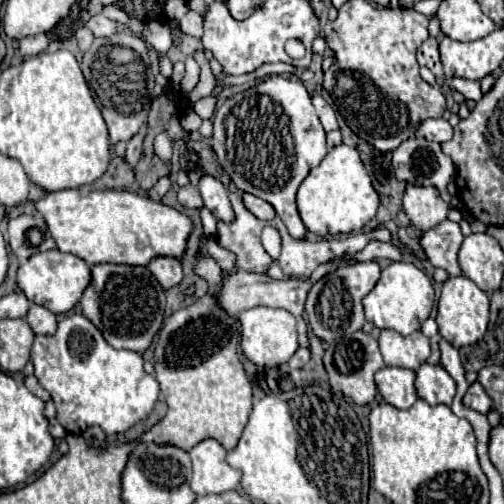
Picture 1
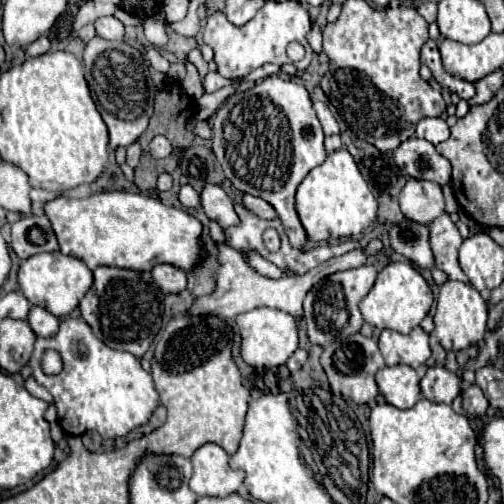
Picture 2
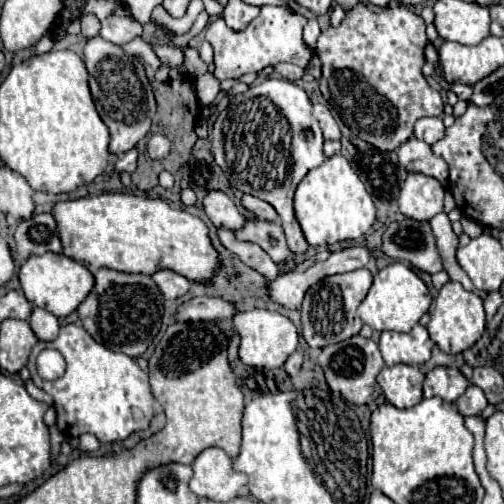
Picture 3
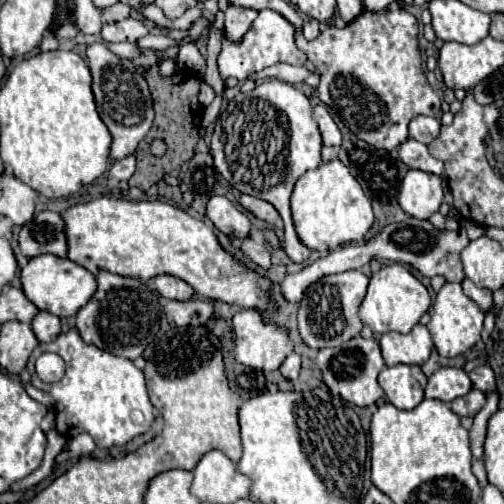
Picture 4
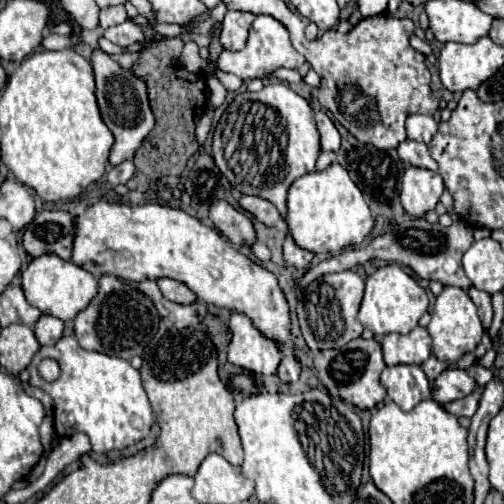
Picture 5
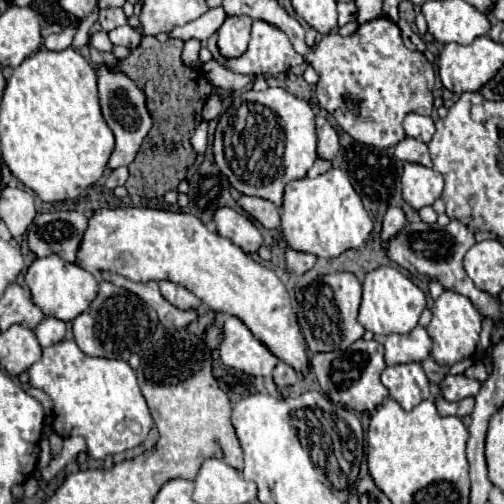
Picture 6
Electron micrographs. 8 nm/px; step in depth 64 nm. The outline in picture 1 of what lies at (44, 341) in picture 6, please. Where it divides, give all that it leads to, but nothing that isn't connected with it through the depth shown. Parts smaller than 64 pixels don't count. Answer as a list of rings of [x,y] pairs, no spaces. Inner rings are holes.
[[[38,304],[30,306],[30,310],[26,314],[26,322],[30,324],[34,334],[52,334],[52,332],[56,332],[56,324],[58,324],[56,316],[48,308],[38,306]]]

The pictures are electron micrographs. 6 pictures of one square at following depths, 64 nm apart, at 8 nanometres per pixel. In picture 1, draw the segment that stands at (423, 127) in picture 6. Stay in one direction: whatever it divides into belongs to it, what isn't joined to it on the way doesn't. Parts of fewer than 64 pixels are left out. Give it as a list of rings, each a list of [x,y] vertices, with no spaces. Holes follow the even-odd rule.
[[[430,118],[430,120],[424,120],[420,124],[420,134],[426,138],[426,140],[436,140],[436,142],[448,142],[452,140],[452,126],[448,124],[448,120],[444,118]]]

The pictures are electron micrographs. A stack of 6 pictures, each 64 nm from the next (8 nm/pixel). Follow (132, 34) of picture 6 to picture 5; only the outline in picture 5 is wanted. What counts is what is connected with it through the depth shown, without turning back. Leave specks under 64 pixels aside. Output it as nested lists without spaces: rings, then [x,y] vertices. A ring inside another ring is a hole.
[[[126,20],[122,24],[106,28],[104,30],[104,38],[108,38],[114,44],[120,44],[120,46],[130,46],[134,42],[142,42],[146,38],[146,34],[142,32],[142,28],[136,22]]]

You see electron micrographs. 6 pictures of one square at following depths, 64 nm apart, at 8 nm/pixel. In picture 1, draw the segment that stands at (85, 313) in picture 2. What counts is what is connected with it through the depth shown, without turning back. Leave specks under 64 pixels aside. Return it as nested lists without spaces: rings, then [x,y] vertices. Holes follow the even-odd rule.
[[[94,264],[92,280],[82,294],[80,304],[84,316],[88,316],[100,328],[100,332],[104,332],[108,344],[112,344],[116,350],[124,348],[142,354],[162,326],[166,300],[164,288],[146,266]]]

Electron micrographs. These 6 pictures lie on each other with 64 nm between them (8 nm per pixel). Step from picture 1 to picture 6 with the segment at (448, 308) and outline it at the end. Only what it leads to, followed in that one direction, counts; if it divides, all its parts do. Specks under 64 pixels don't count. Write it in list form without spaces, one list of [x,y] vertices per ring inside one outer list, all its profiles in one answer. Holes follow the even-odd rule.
[[[444,290],[440,294],[440,298],[434,302],[432,306],[432,322],[428,324],[428,334],[434,340],[432,346],[432,356],[438,364],[456,364],[466,356],[472,356],[476,346],[478,346],[478,338],[480,338],[480,312],[476,310],[476,306],[472,304],[470,298],[454,292],[454,290]]]

